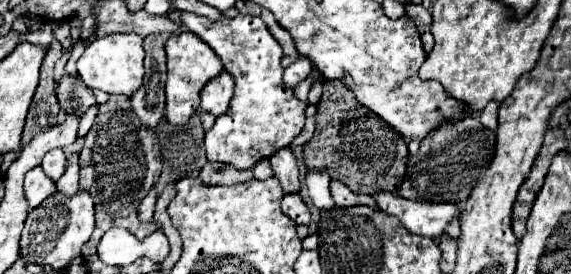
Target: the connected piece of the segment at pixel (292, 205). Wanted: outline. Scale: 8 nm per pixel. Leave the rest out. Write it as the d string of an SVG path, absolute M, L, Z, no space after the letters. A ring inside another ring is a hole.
M285 194L281 208L291 220L295 220L295 224L309 224L309 208L299 194Z

